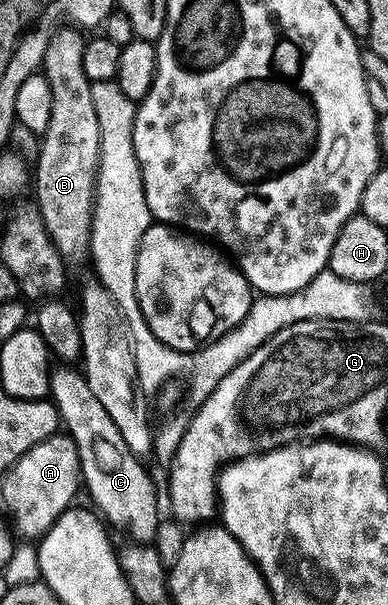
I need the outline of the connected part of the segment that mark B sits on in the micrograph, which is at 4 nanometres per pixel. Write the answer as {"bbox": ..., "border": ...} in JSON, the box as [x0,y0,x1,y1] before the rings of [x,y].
{"bbox":[32,27,100,266],"border":[[[62,27],[52,35],[48,51],[44,51],[41,72],[46,74],[48,87],[52,87],[52,116],[48,118],[48,131],[41,134],[38,162],[32,165],[32,189],[36,208],[58,254],[67,266],[87,264],[90,256],[90,232],[94,218],[94,188],[98,185],[100,159],[100,119],[96,119],[96,103],[92,95],[92,82],[84,75],[84,47],[87,38],[77,28]]]}

